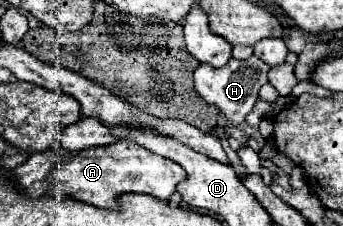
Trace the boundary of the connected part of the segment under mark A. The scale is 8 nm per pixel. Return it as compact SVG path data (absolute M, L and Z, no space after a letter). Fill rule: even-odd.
M117 139L111 145L79 151L69 163L57 167L53 171L53 195L73 197L105 209L117 209L117 197L121 193L145 193L159 201L167 201L183 181L185 173L179 163L159 157L135 141Z

